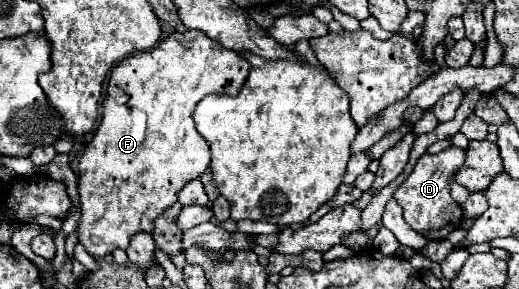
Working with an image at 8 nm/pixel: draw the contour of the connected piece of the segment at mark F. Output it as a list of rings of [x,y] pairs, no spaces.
[[[173,31],[157,47],[123,59],[109,77],[103,100],[103,119],[93,141],[79,161],[79,197],[81,219],[77,239],[87,253],[99,261],[115,249],[127,249],[135,233],[153,233],[155,219],[177,201],[177,193],[189,181],[201,177],[211,163],[207,141],[197,133],[193,111],[209,93],[237,95],[249,75],[249,61],[223,45],[207,39],[203,31]]]

